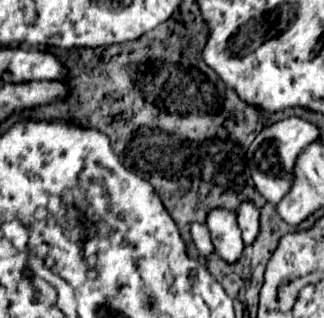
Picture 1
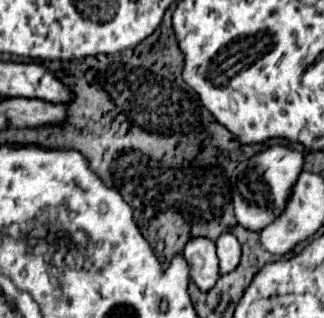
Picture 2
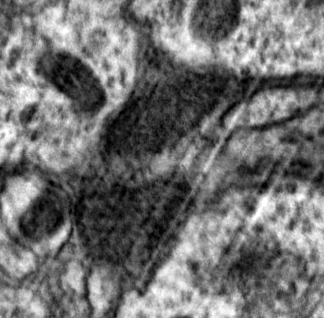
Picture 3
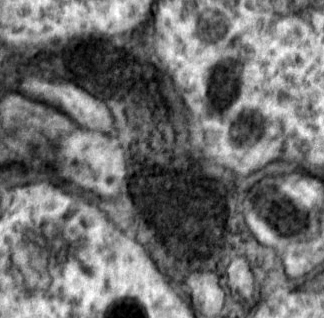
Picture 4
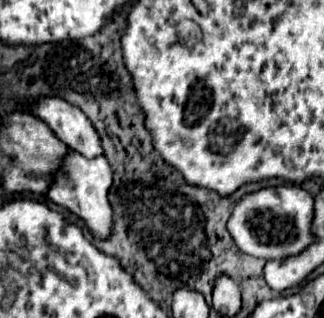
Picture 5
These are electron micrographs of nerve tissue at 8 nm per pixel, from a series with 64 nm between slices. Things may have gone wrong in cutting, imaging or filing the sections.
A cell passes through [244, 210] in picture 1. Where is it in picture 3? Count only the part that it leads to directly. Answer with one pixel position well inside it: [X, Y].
[72, 278]

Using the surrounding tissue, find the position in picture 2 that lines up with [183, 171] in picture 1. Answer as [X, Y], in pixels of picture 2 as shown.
[160, 190]

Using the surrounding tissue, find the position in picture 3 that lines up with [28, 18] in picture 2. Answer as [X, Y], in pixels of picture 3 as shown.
[280, 40]

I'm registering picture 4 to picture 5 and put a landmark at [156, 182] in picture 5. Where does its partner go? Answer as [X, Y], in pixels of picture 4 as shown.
[177, 174]

